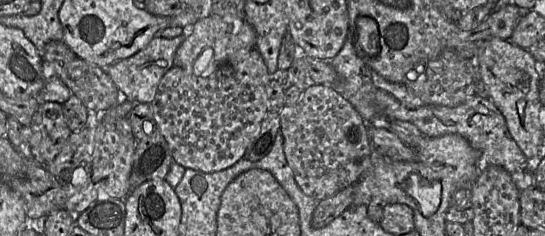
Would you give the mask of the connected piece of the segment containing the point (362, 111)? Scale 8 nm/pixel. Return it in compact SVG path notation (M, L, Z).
M348 35L339 53L330 60L336 73L334 90L347 100L367 123L403 120L414 124L425 136L458 134L479 153L479 171L489 165L504 168L511 175L528 170L529 160L511 137L504 116L489 98L474 95L456 107L424 103L406 85L386 80L358 56L353 35Z

